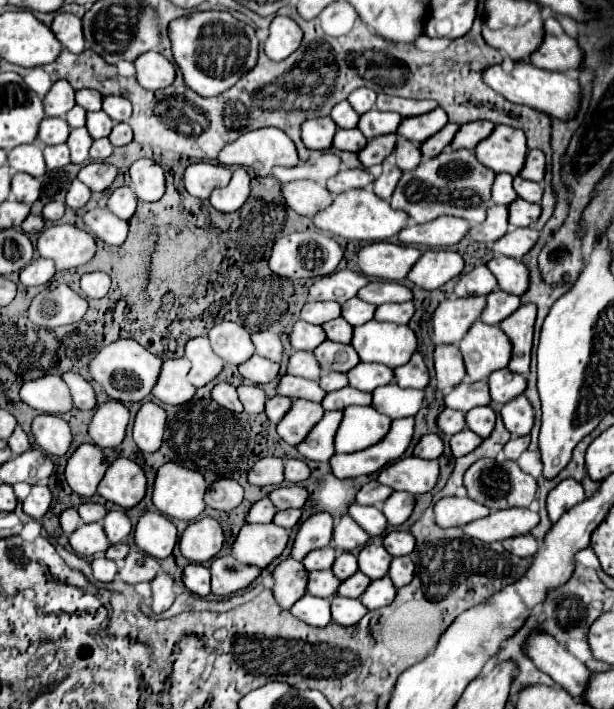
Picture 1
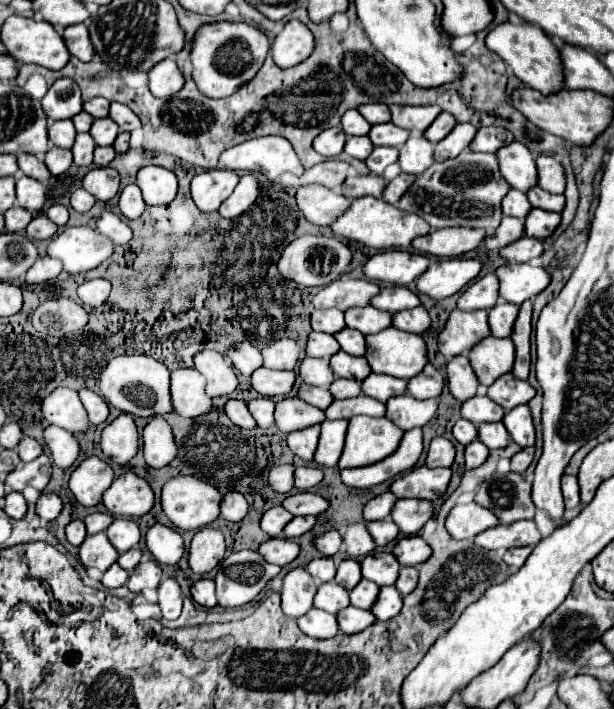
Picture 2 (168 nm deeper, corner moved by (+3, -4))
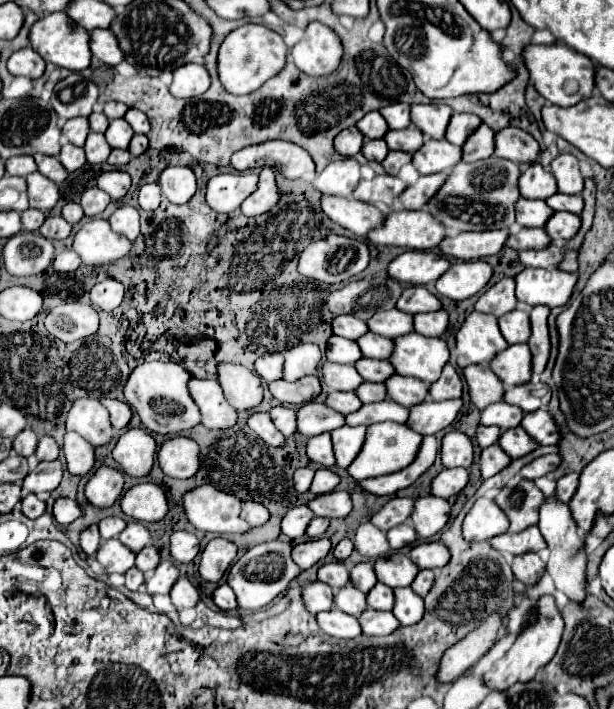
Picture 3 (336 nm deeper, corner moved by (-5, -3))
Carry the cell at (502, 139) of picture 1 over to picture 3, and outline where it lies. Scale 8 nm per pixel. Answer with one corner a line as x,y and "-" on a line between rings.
531,164
519,178
519,190
523,198
547,200
549,196
557,194
557,180
553,178
553,174
545,172
541,164

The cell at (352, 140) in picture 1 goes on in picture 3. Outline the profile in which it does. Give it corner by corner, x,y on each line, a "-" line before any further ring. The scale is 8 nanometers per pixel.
367,140
365,144
363,144
363,156
367,158
367,160
375,160
375,162
383,162
385,160
385,156
387,156
387,152
389,152
389,148
387,148
387,144
383,142
383,140

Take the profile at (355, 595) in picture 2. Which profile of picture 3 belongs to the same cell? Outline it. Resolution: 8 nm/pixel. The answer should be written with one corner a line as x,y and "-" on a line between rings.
377,582
377,586
367,594
367,604
375,610
393,610
393,590
381,582

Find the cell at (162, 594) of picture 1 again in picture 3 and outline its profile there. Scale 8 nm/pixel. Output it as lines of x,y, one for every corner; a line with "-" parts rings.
181,576
179,582
171,590
171,600
173,600
173,606
177,610
193,608
199,602
199,592
197,592
197,588
185,576

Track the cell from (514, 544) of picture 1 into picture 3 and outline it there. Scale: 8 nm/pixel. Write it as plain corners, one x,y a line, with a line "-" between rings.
527,552
527,554
515,556
515,560
513,560
513,574
525,586
535,586
541,580
541,576
545,574
545,562
535,552

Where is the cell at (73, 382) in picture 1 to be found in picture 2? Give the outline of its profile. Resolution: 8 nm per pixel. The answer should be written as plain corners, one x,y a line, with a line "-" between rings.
81,389
79,391
79,399
81,399
83,407
87,409
87,415
89,415
91,425
99,425
99,423
103,423
107,419
109,405
97,393
93,393
89,389

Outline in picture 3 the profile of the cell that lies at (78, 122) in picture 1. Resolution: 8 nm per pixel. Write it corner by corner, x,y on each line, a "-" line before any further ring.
95,110
89,116
89,124
91,124
93,132
105,132
109,128
109,118
105,118
105,114
101,110

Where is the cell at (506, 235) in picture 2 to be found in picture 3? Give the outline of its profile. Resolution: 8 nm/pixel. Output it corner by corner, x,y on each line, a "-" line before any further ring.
521,228
507,240
507,246
513,250
543,250
549,244
551,238
543,228

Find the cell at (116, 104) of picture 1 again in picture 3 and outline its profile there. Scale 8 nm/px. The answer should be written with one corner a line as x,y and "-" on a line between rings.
129,108
125,114
125,120
131,124
131,128
135,130
135,134
147,134
149,132
149,118
137,110
137,108

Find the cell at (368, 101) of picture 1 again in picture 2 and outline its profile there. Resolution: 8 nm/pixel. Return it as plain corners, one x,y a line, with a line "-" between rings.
383,103
361,105
361,107
357,107
357,111
359,111
371,125
375,125
375,123
387,123
387,121
391,119
391,115
389,115
389,107
383,105

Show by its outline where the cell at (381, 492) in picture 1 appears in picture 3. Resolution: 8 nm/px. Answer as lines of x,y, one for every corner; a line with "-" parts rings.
391,498
391,500
371,518
371,522
373,522
379,530
387,532
387,530
391,530
391,528
395,528
395,526
407,522
411,514
413,514
413,498

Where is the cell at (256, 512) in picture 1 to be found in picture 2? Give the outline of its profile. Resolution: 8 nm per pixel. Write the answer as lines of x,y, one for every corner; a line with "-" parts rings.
271,507
263,513
261,517
261,529
269,535
269,537
277,537
281,535
283,527
293,519
293,515
289,511
285,511
283,507

